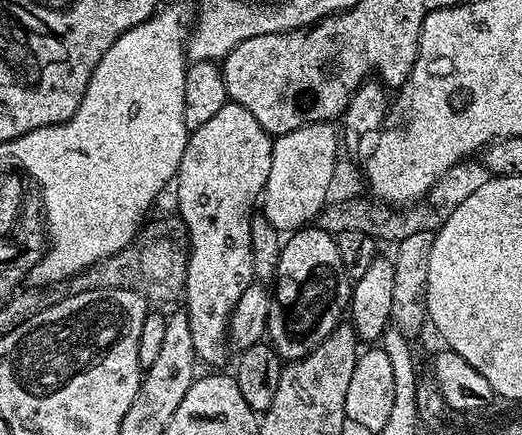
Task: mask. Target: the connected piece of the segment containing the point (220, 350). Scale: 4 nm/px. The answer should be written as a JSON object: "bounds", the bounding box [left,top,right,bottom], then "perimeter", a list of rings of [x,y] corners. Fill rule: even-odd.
{"bounds":[174,103,274,367],"perimeter":[[[228,103],[204,123],[204,127],[193,130],[187,136],[184,155],[176,174],[174,193],[178,196],[177,216],[186,224],[190,236],[190,258],[186,272],[184,312],[188,315],[188,327],[192,331],[194,352],[199,362],[207,361],[210,367],[218,367],[226,357],[227,325],[240,295],[254,283],[252,267],[252,245],[249,243],[250,208],[259,204],[264,187],[268,183],[268,171],[272,168],[274,138],[256,123],[256,115],[243,105]]]}

